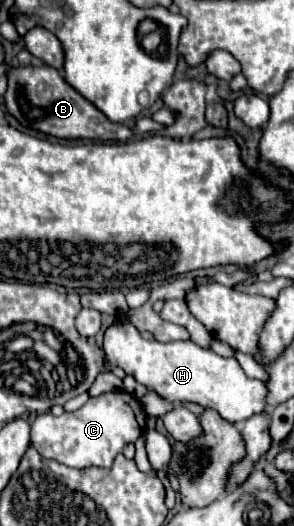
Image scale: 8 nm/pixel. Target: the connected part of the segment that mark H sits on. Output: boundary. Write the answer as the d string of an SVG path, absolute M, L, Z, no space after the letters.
M120 319L104 331L102 349L110 365L124 369L126 375L134 377L170 403L198 403L218 411L218 415L230 423L246 421L254 413L264 411L266 385L246 377L234 357L220 357L212 349L200 349L192 341L160 343L156 339L144 339L132 323Z

